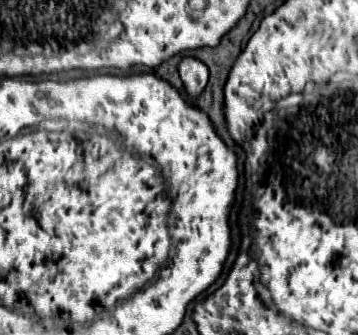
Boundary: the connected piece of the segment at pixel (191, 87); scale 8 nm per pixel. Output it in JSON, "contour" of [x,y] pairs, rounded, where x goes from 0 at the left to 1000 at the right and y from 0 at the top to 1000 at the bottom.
{"contour":[[[514,173],[497,197],[497,215],[503,215],[503,233],[514,245],[520,281],[536,293],[553,293],[575,263],[581,203],[547,173]]]}

